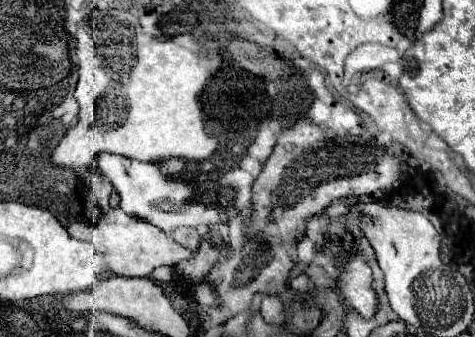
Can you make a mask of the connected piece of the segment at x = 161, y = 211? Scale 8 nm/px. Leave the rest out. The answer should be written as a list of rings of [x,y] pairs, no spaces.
[[[100,154],[98,168],[102,170],[102,176],[108,178],[114,192],[120,196],[120,208],[126,214],[140,218],[164,232],[172,232],[178,226],[198,228],[198,226],[208,226],[208,224],[218,224],[218,222],[230,220],[226,208],[214,208],[214,206],[204,206],[204,204],[192,202],[190,200],[192,186],[184,184],[184,182],[168,180],[164,174],[160,174],[160,168],[156,164],[146,164],[140,160],[114,156],[114,154]]]

